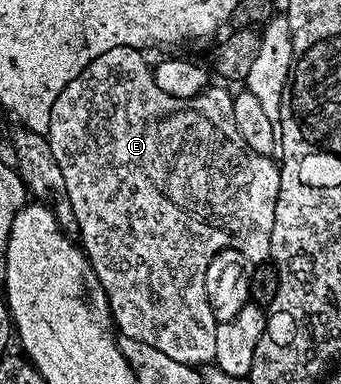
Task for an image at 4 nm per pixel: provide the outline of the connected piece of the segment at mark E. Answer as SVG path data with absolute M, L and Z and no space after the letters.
M137 47L108 49L108 53L100 53L100 57L96 57L96 61L89 63L75 79L68 81L68 85L64 85L64 89L56 97L56 105L52 105L48 132L49 143L52 156L56 159L60 172L64 175L68 199L72 203L75 220L78 223L77 234L80 236L80 246L90 259L90 264L100 285L104 285L104 293L110 302L110 312L114 314L115 328L127 339L135 339L144 345L152 345L152 349L160 349L168 357L172 357L172 361L191 365L203 365L202 363L210 365L214 363L216 329L219 323L212 317L212 309L208 305L208 293L206 292L208 267L204 267L204 261L208 260L206 253L202 253L202 249L198 247L198 219L208 217L210 223L224 227L224 229L232 229L238 225L238 237L236 237L236 229L232 229L232 233L230 233L232 247L240 253L244 253L244 257L248 257L251 264L267 262L270 259L276 201L280 193L280 167L271 156L256 153L256 149L252 149L248 145L248 141L244 141L244 137L240 137L240 129L232 117L234 95L231 92L228 93L217 85L211 85L190 99L172 97L168 93L164 93L164 89L160 89L160 85L156 85L151 64L149 62L146 64L146 59L142 55L145 54Z

